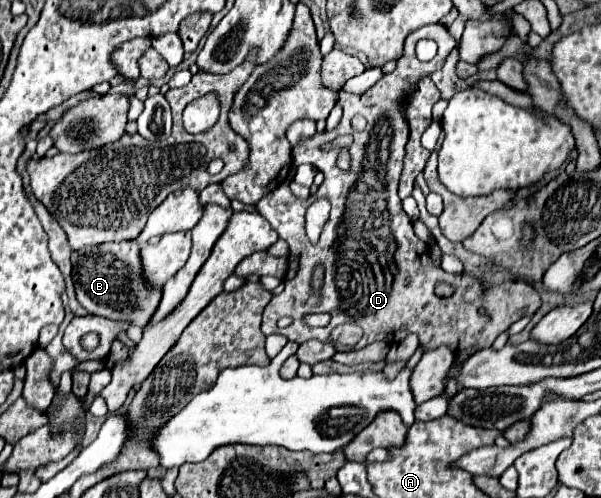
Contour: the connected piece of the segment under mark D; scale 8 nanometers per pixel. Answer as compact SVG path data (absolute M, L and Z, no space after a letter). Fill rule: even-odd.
M443 24L423 26L423 28L415 30L411 36L407 36L405 52L399 58L397 68L391 74L383 76L373 88L369 88L363 94L345 94L343 90L337 92L337 104L343 108L343 118L341 118L341 122L335 130L315 134L307 142L301 142L299 146L293 148L293 162L295 164L313 164L317 170L321 170L325 174L325 180L319 186L317 194L309 196L307 200L297 200L287 186L279 186L273 192L265 194L257 202L257 212L277 230L279 238L283 238L289 244L289 270L285 274L285 290L279 296L273 296L271 302L267 304L265 312L263 312L261 330L263 330L265 336L283 334L287 340L297 342L297 344L303 344L305 340L315 338L315 340L331 342L337 350L343 350L343 346L333 342L329 338L329 334L335 326L345 324L345 322L353 322L353 324L361 326L365 332L363 332L363 338L355 346L345 346L345 352L365 348L367 344L373 344L375 340L391 342L395 338L395 332L397 332L397 342L401 342L409 334L417 334L419 336L419 346L423 348L423 352L435 350L439 346L449 346L453 352L461 352L461 350L467 350L467 348L473 348L473 346L489 348L493 344L493 340L499 334L503 334L515 320L519 320L523 316L533 316L535 310L541 306L539 294L529 282L507 280L503 284L483 288L483 284L479 280L471 278L471 276L447 274L443 268L435 266L433 260L429 258L429 248L415 236L413 224L401 208L401 198L397 194L397 186L399 186L399 176L401 176L401 170L403 170L405 144L407 144L407 138L409 138L409 128L407 128L405 116L401 114L401 102L419 78L423 78L423 76L427 76L427 74L431 74L431 72L435 72L437 68L443 66L447 54L455 46L457 46L457 42L451 38L451 34L447 32L447 28ZM419 38L431 38L431 40L437 42L439 50L437 50L437 56L433 60L421 62L415 56L415 44L417 44ZM355 114L363 114L367 118L367 128L363 132L353 132L353 128L351 128L351 118ZM339 134L353 134L355 136L353 146L347 148L347 152L351 154L351 168L349 170L339 170L339 166L337 166L337 158L339 158L339 152L341 152L339 148L337 150L325 150L323 148L327 142L331 142ZM285 192L291 194L291 196L283 198ZM319 198L327 198L331 202L331 214L329 214L329 220L323 226L319 242L311 244L307 240L307 234L305 234L305 212ZM317 262L321 262L325 266L325 284L323 284L323 290L319 294L311 294L309 292L309 280L311 280L313 266ZM437 284L451 284L455 288L453 296L439 298L435 294ZM307 312L329 312L331 314L329 326L311 328L311 326L303 324L301 316L307 314ZM283 316L293 318L293 322L287 328L277 326L279 318L283 318Z

